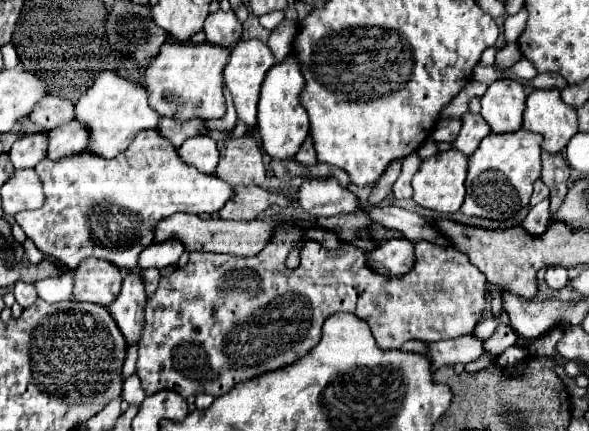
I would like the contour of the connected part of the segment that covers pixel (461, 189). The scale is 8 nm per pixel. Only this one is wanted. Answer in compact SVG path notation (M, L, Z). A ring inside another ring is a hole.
M451 148L447 152L439 152L421 162L417 174L413 176L413 200L429 210L453 214L461 208L465 198L465 176L467 176L467 158L459 154L459 150Z

